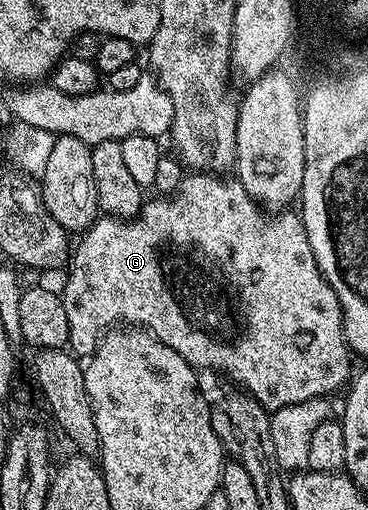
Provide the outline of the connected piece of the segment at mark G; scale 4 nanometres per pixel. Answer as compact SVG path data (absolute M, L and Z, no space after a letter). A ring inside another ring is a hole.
M190 171L183 176L182 182L178 187L169 195L158 195L155 196L155 201L147 200L143 204L142 208L137 213L133 214L129 219L123 219L113 215L102 215L99 216L97 221L91 223L89 229L85 230L81 234L82 237L78 241L78 246L73 246L72 256L69 258L70 261L70 274L66 277L66 282L63 283L62 289L60 288L60 296L64 303L64 315L68 317L68 331L70 332L70 340L68 342L69 352L73 353L75 357L79 359L89 358L90 354L93 353L94 348L98 345L98 342L102 340L104 334L111 327L117 326L119 323L125 323L130 327L141 327L143 329L149 329L154 337L158 341L163 341L168 347L172 347L172 351L176 351L186 360L190 365L193 365L195 370L203 371L202 369L215 369L218 373L227 373L232 380L235 381L235 386L241 387L245 392L249 393L250 396L255 397L261 405L264 406L267 411L273 411L284 407L285 405L291 405L292 403L300 403L301 401L307 401L312 397L326 397L334 393L338 388L345 386L347 382L351 380L352 368L350 369L350 357L352 358L352 350L349 345L346 344L346 336L344 335L344 327L342 326L342 308L340 303L336 299L336 291L332 291L332 287L328 283L328 279L320 271L320 267L316 263L316 255L312 251L312 243L308 237L308 231L304 223L302 222L301 216L297 212L286 213L290 211L267 211L259 202L255 201L254 197L248 192L241 182L237 179L231 179L229 181L226 175L219 175L214 171Z

